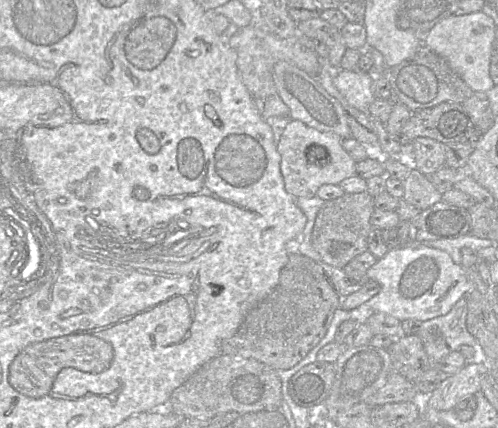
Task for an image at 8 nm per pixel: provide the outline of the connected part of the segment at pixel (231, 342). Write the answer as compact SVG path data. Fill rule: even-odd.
M300 253L291 254L275 288L249 312L238 331L222 341L221 354L253 358L274 370L290 369L326 335L341 300L318 263Z

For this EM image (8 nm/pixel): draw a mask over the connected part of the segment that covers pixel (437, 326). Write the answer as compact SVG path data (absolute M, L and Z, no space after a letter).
M462 297L444 316L424 321L418 329L417 336L422 341L424 350L432 363L432 368L462 345L478 345L476 338L466 327L468 313L466 297Z

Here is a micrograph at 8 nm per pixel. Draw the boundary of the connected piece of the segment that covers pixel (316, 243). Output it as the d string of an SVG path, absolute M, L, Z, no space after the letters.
M367 191L345 192L336 199L324 202L312 230L312 245L324 263L343 269L351 260L368 250L371 216L375 210L374 198Z

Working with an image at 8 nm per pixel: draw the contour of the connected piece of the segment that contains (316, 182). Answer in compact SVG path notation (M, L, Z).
M299 120L289 122L279 140L277 151L281 156L281 173L286 191L295 197L313 198L322 185L339 185L341 181L356 175L356 162L342 146L342 138L331 132L321 132Z

